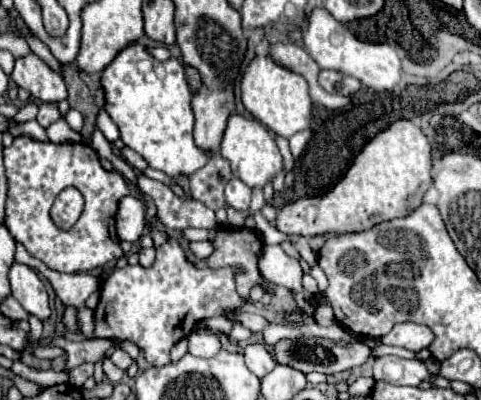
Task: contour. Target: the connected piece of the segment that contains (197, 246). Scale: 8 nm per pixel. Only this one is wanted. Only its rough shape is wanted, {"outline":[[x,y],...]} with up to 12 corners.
{"outline":[[189,242],[189,250],[197,258],[213,252],[209,242]]}

